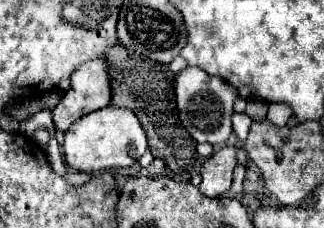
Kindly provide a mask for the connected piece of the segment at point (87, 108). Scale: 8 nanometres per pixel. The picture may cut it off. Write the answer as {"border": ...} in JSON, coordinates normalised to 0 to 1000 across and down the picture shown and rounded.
{"border":[[[321,250],[247,285],[247,303],[235,303],[235,320],[222,329],[216,390],[160,487],[173,566],[210,575],[210,557],[241,513],[333,469],[346,452],[340,355],[340,285]]]}

